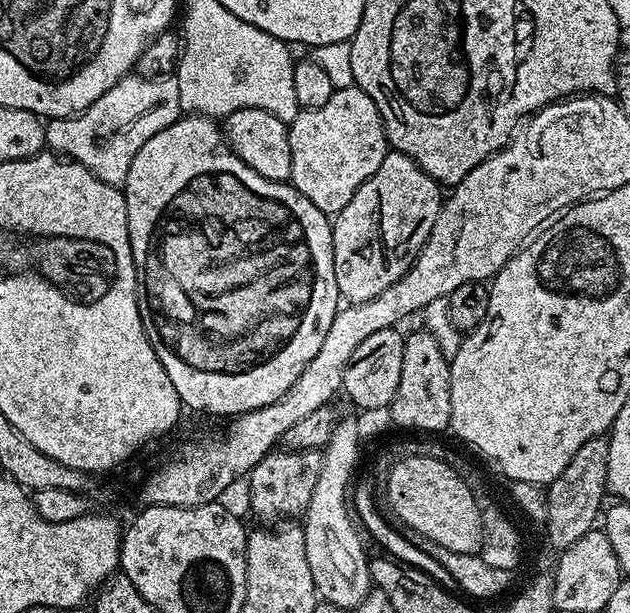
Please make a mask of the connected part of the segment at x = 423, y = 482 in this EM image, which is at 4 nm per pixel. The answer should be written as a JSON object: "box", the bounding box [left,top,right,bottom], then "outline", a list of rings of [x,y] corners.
{"box":[385,456,483,554],"outline":[[[406,456],[391,466],[385,495],[399,515],[399,524],[408,524],[417,534],[425,534],[425,538],[437,542],[437,546],[445,546],[445,550],[476,554],[483,547],[481,504],[471,493],[472,485],[455,471],[451,464],[437,457]]]}

